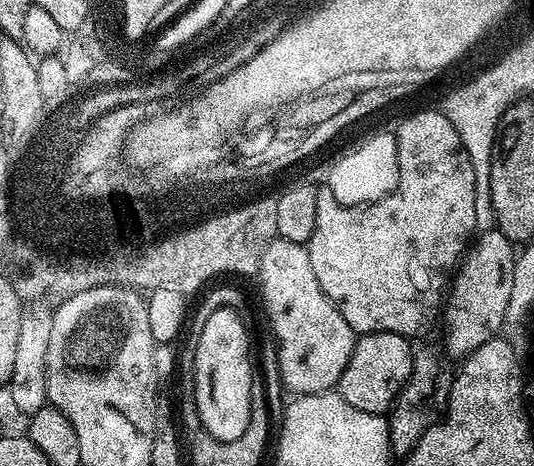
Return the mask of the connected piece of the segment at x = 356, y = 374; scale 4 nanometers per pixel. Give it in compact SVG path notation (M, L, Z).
M375 331L371 335L359 335L349 357L349 365L345 365L339 378L337 394L349 401L353 409L386 416L395 406L399 390L411 376L415 360L415 351L411 343L412 340L408 336L398 335L392 331Z

